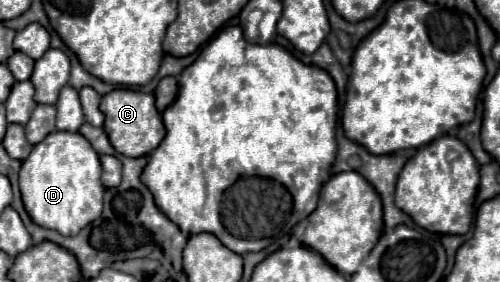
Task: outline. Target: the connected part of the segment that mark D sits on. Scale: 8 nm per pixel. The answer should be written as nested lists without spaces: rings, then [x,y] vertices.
[[[52,131],[42,143],[34,145],[30,157],[20,169],[22,201],[36,225],[54,229],[60,235],[78,235],[102,213],[104,187],[100,183],[102,167],[98,153],[80,133]]]

